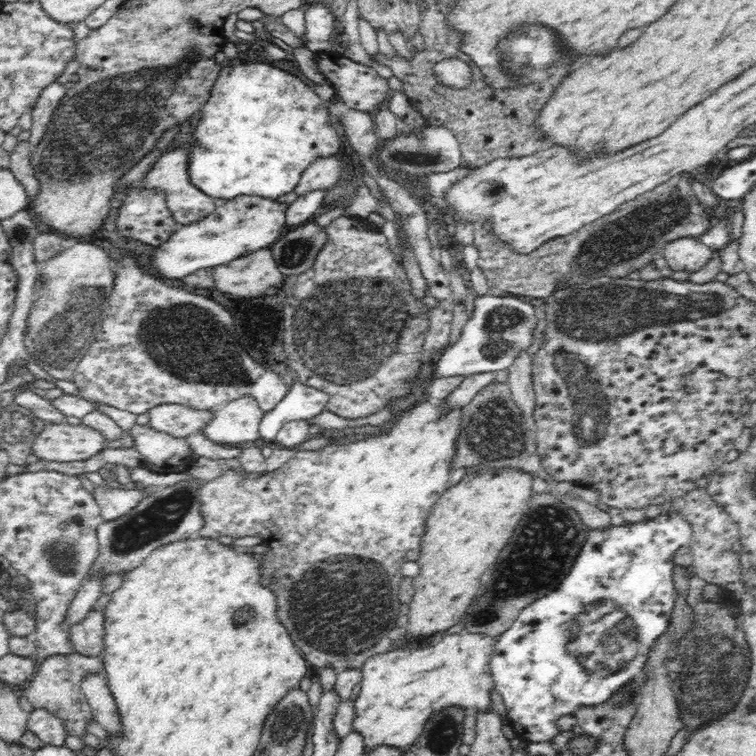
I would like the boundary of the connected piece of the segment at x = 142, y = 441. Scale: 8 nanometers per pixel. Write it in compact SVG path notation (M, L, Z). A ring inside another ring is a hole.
M137 423L129 429L134 441L134 448L144 457L143 468L152 473L167 474L170 472L185 472L191 465L191 459L196 456L184 438L176 438L164 432L158 432L149 425Z

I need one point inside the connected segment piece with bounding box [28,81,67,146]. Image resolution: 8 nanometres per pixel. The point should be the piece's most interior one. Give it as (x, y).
(43, 110)

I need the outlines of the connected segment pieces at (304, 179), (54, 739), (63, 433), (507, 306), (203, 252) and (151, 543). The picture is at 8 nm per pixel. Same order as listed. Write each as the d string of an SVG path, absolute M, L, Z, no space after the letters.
M335 156L318 158L308 166L308 170L302 172L302 176L293 190L299 196L310 190L327 190L337 183L340 178L341 166Z
M34 709L29 712L27 728L46 745L64 746L67 736L64 723L46 709Z
M47 423L35 436L31 454L48 462L74 462L98 454L105 442L99 430L84 424Z
M476 296L473 302L473 312L468 318L459 340L444 349L436 365L435 375L429 380L447 376L469 376L480 373L493 373L508 369L522 352L528 351L534 340L534 329L538 320L532 303L519 297Z
M236 196L192 224L184 224L148 256L148 268L162 279L179 279L202 268L228 264L249 252L267 248L290 228L285 224L289 205L261 196Z
M192 478L172 484L168 488L158 489L157 492L144 497L128 514L100 524L97 528L99 553L90 573L129 573L133 568L143 564L143 560L146 560L156 548L176 540L197 536L204 524L198 494L202 484L202 481Z

